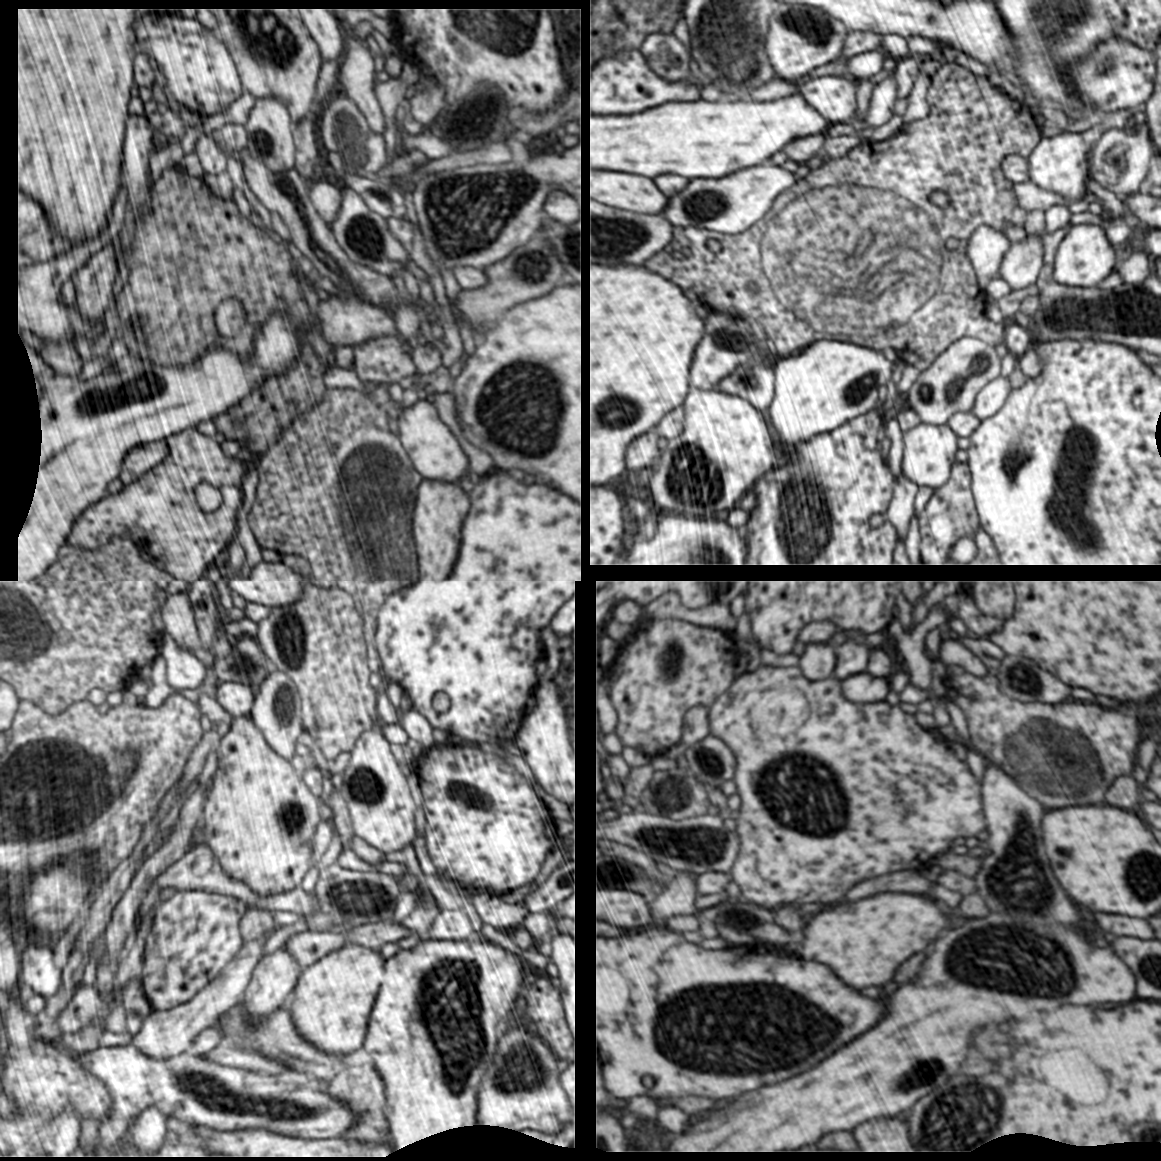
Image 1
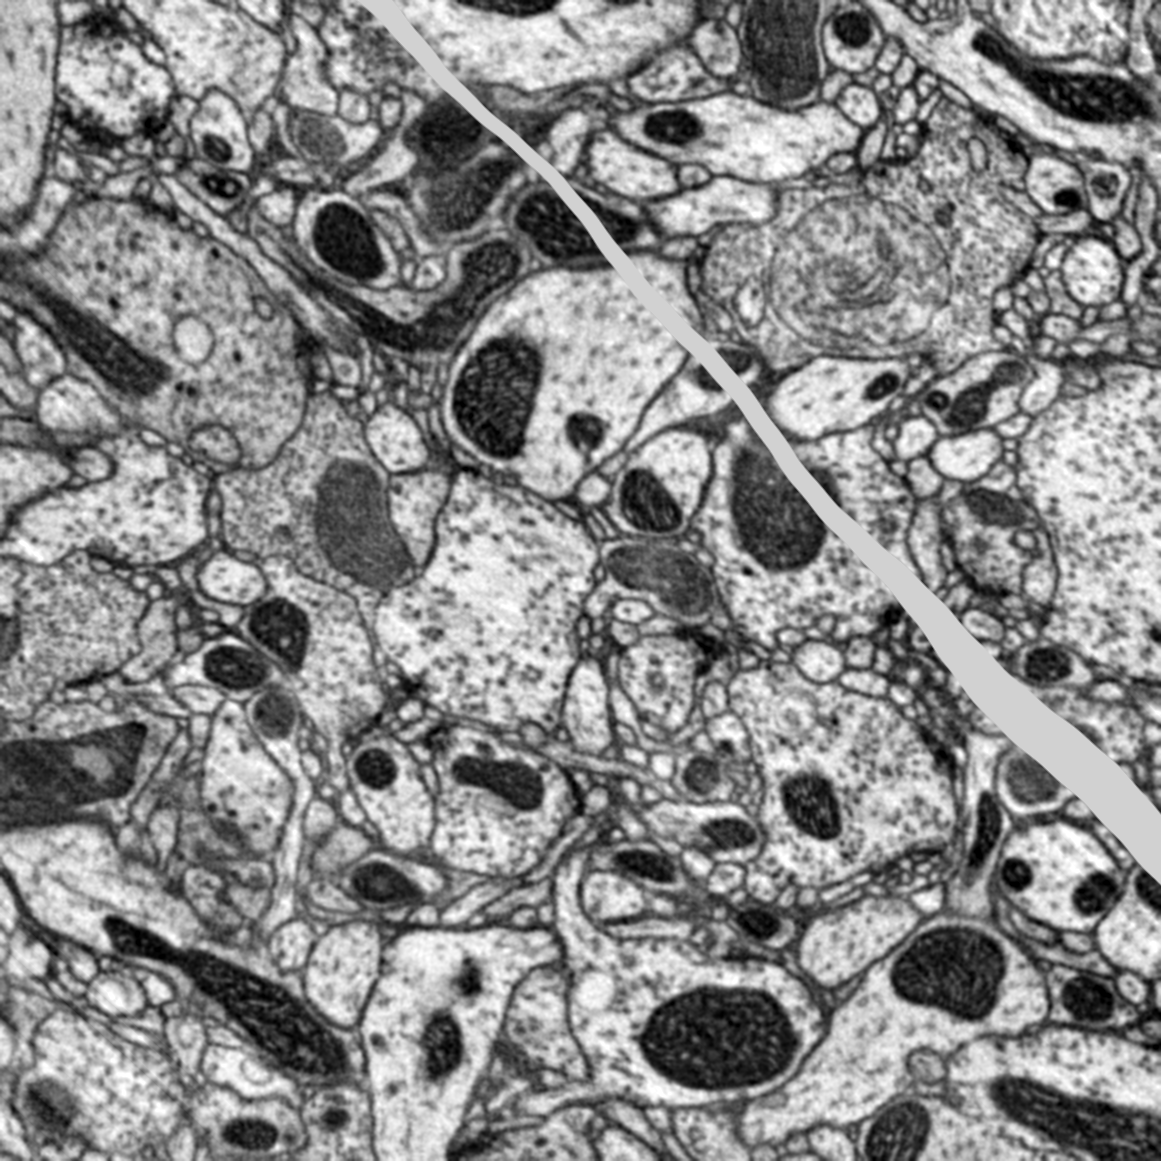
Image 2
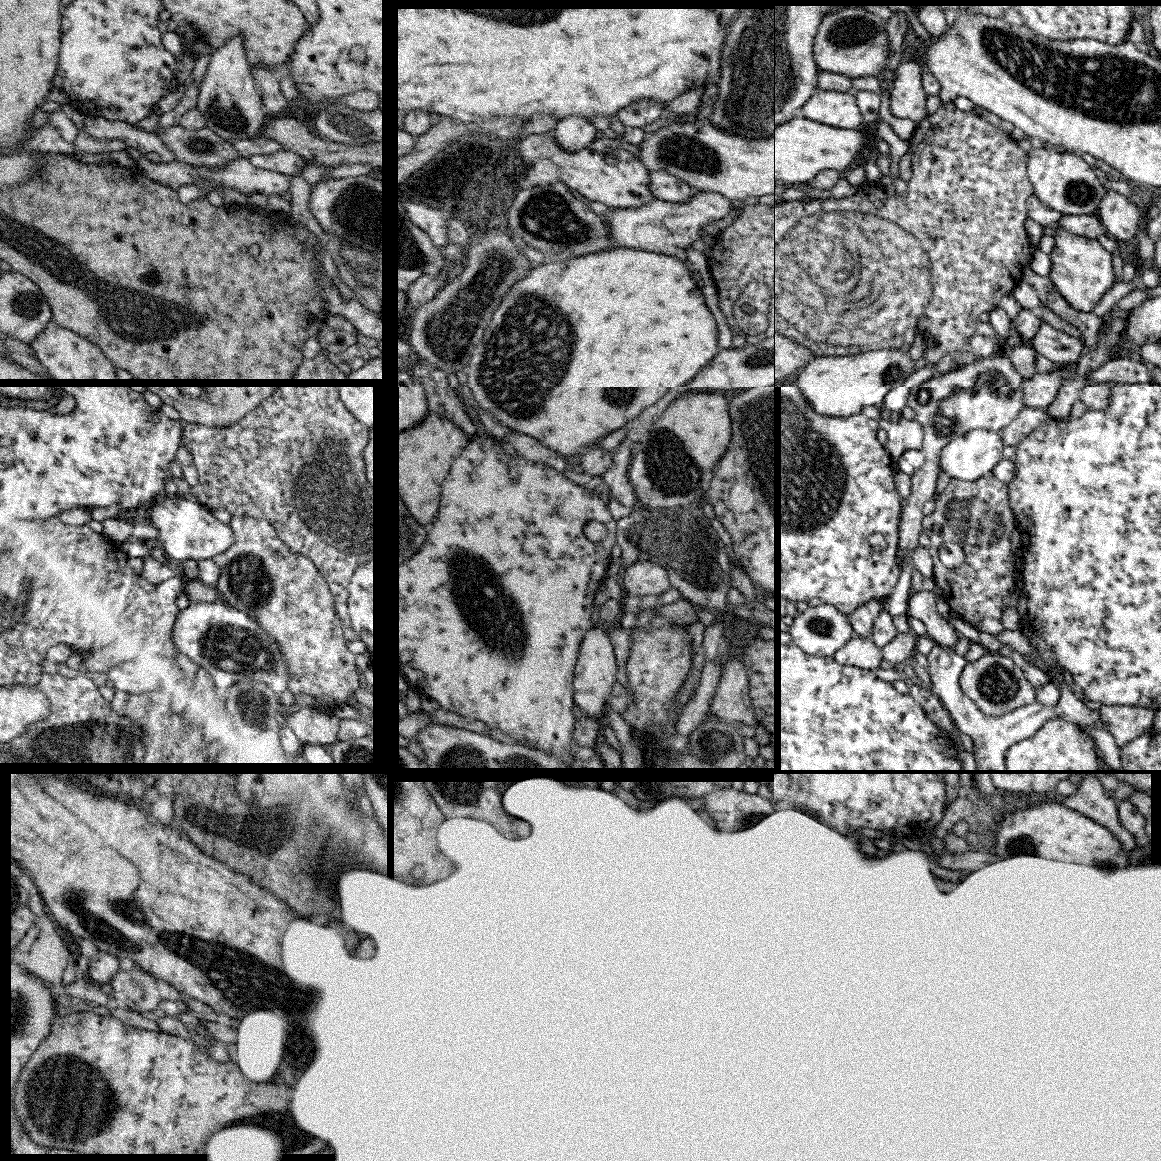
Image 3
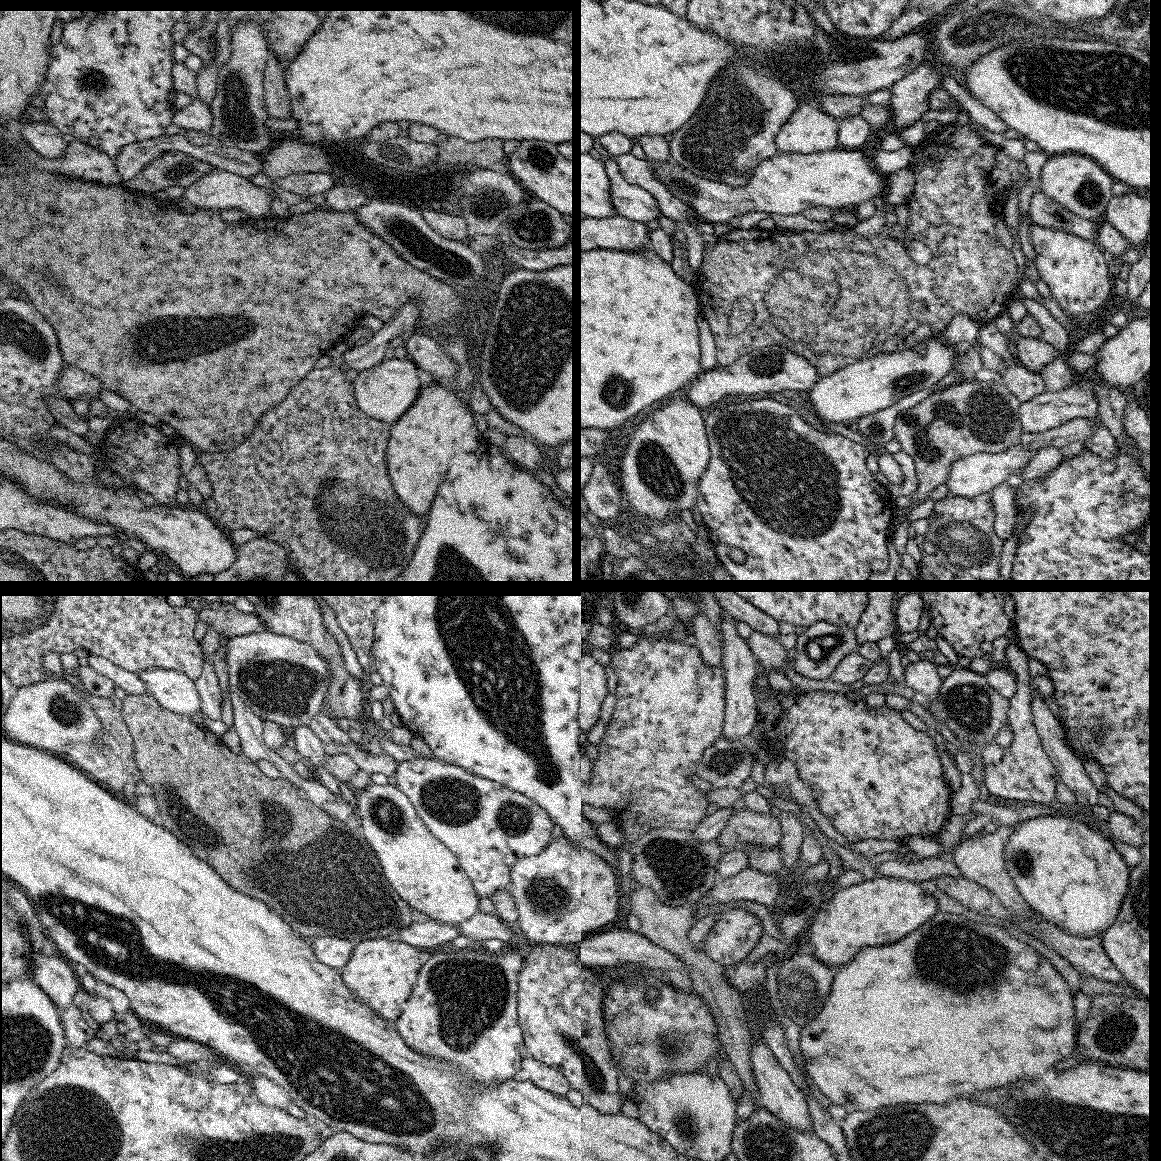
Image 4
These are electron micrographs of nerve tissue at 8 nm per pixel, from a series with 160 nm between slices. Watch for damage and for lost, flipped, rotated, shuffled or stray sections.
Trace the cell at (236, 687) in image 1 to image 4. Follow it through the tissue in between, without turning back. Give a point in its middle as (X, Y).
(174, 690)

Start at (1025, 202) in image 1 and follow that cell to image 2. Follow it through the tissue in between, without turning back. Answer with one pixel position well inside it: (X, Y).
(1076, 222)

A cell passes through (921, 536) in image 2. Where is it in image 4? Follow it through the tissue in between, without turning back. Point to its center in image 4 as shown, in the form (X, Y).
(971, 418)

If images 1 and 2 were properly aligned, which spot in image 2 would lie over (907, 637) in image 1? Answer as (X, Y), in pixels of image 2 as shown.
(906, 646)

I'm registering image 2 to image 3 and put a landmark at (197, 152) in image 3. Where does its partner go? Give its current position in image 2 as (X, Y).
(192, 179)

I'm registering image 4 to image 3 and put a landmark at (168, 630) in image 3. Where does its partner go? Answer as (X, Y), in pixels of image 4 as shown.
(195, 655)

